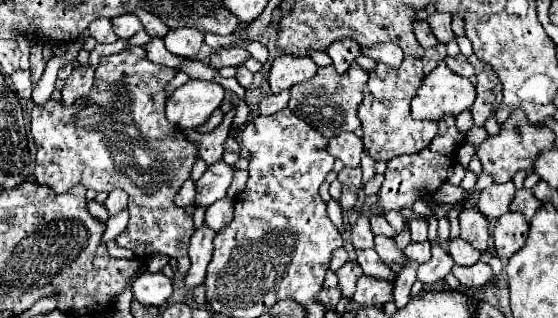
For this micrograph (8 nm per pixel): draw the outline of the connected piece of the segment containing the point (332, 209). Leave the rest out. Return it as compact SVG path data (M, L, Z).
M329 201L327 203L327 213L331 217L331 221L337 225L337 231L343 231L343 219L341 219L341 209L339 209L339 203L337 201Z

